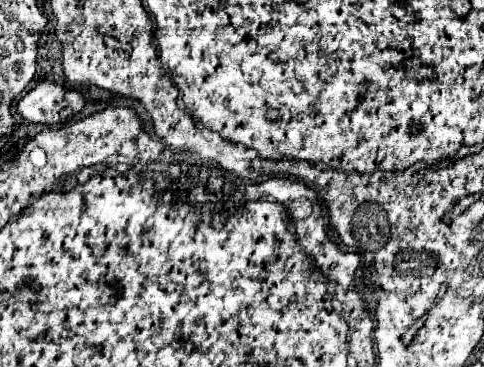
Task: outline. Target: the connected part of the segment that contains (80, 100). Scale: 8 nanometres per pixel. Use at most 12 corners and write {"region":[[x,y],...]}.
{"region":[[40,82],[18,102],[26,122],[56,124],[86,96]]}

